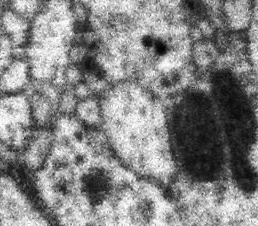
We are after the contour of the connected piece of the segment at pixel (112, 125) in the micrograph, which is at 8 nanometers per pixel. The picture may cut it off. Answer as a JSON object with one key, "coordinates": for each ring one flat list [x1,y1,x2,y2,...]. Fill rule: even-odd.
{"coordinates":[[125,80,105,89,99,99,99,107,102,117,100,128,121,164,140,178,169,187,177,175,177,165,171,147,165,101,153,97,139,83]]}

